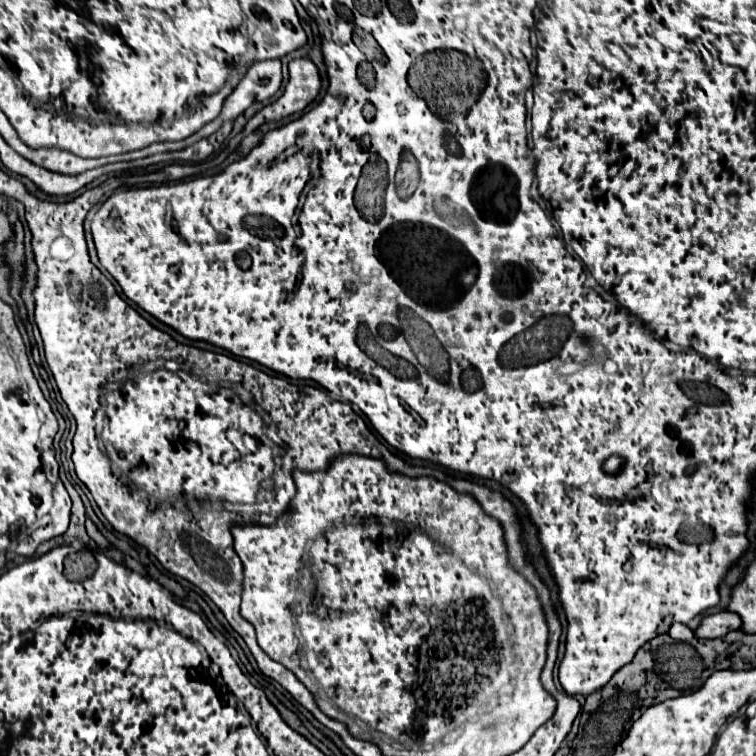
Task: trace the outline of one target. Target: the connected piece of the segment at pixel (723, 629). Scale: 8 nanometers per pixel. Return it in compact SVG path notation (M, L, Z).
M719 612L713 616L705 616L701 626L697 628L695 636L697 638L721 638L729 630L739 630L741 628L741 618L735 612Z

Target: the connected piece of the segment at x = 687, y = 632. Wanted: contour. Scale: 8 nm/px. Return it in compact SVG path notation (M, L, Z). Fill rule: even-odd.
M673 624L669 628L669 636L673 640L681 640L681 642L691 642L693 640L693 630L687 624Z

